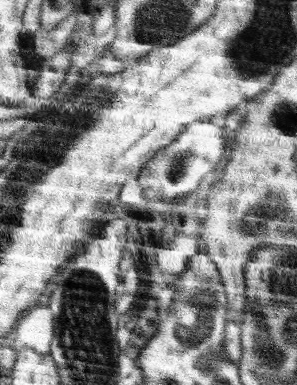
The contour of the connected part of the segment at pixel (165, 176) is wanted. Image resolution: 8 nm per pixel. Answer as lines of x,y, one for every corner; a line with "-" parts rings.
199,121
191,125
191,129
187,129
187,133
179,137
179,141
173,140
167,145
167,149
162,149
159,157
155,157
155,161
151,161
147,169
142,169
143,177
138,177
139,183
143,189
147,191
151,189
157,193
157,197
165,197
165,199
191,193
193,185
199,185
201,177
205,177
215,169
223,153
225,153
225,141
221,127
209,121

